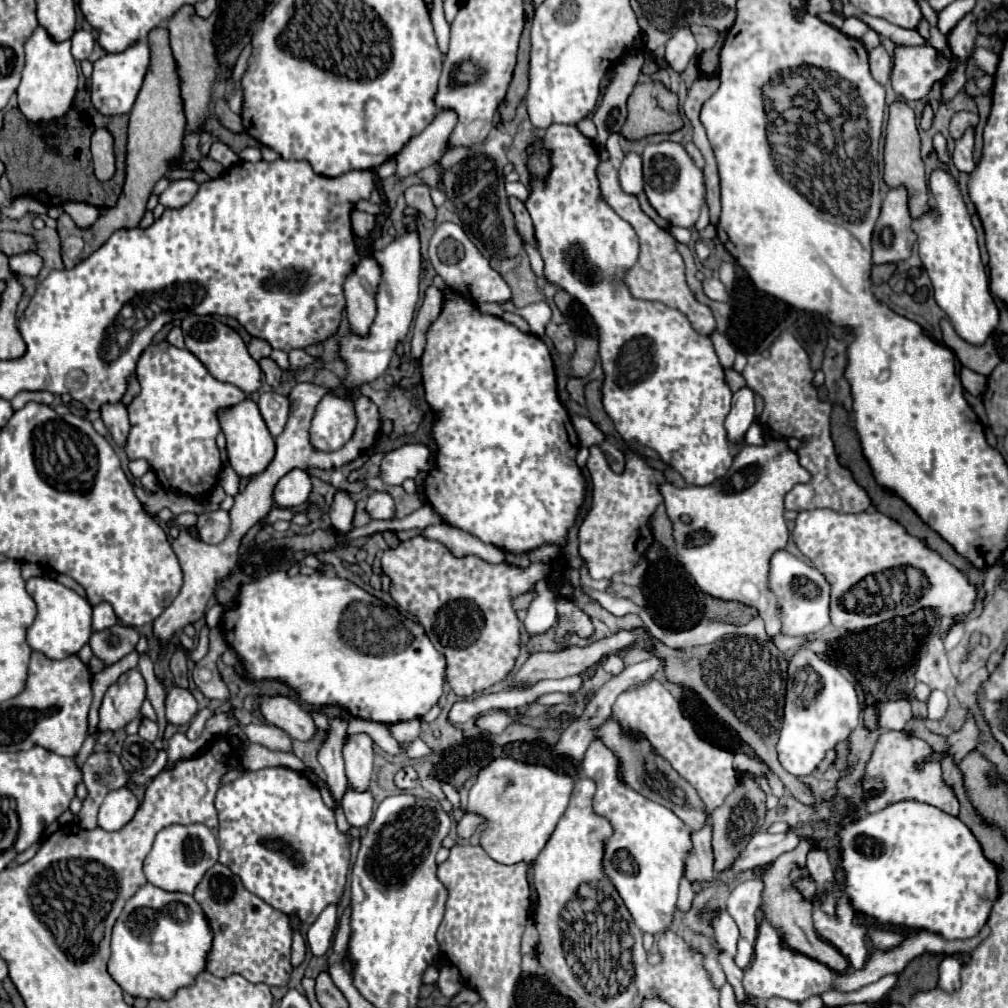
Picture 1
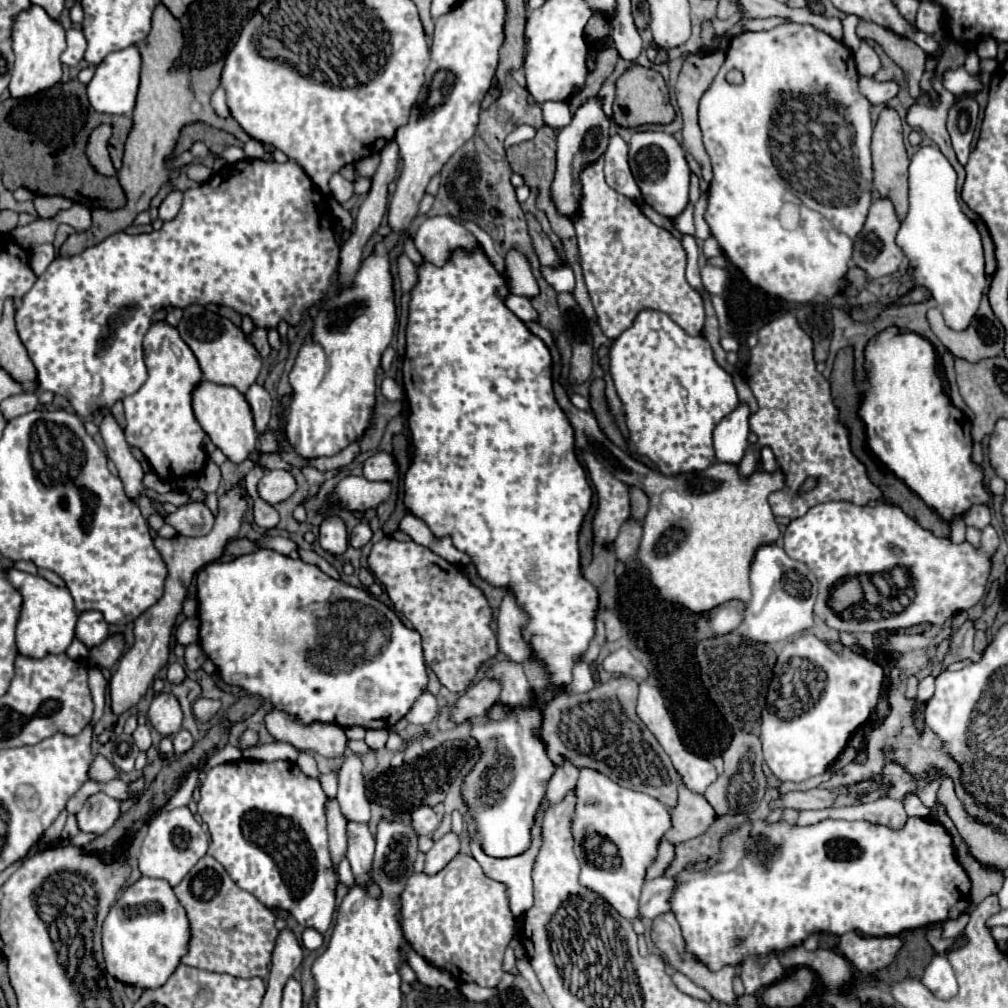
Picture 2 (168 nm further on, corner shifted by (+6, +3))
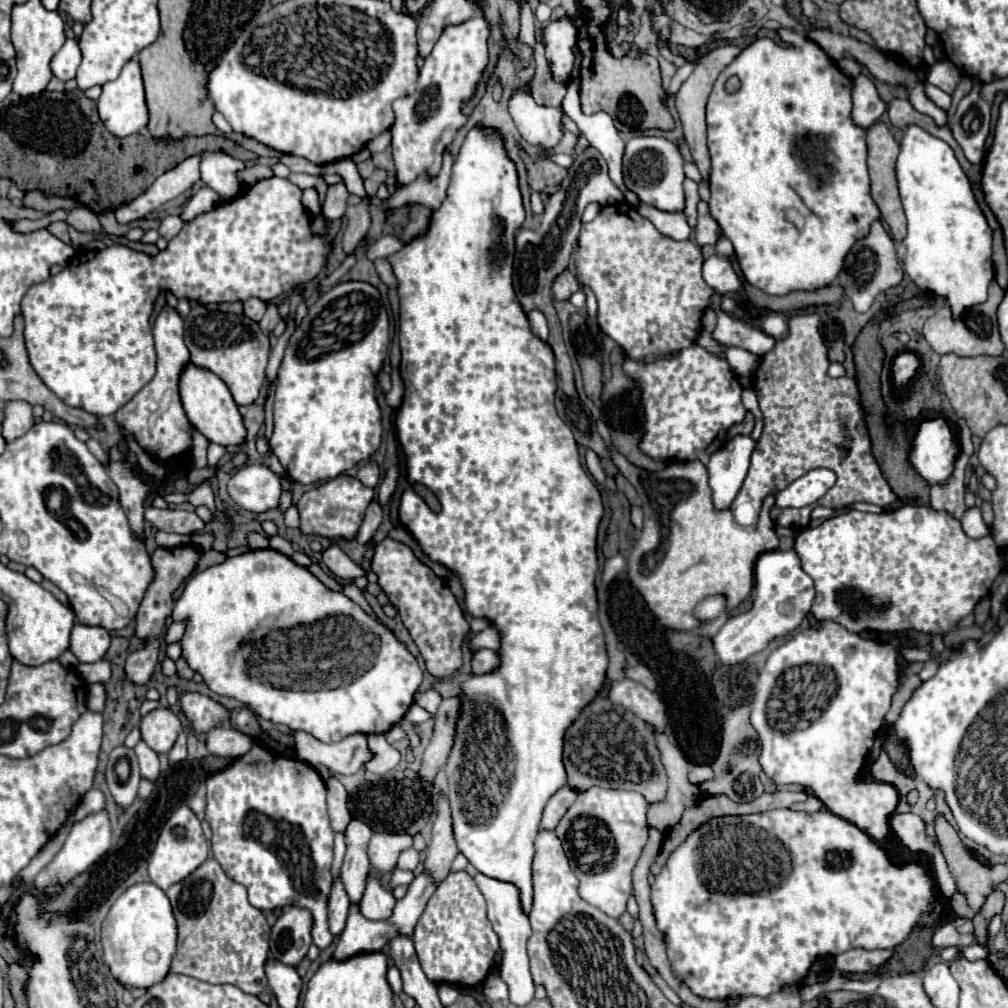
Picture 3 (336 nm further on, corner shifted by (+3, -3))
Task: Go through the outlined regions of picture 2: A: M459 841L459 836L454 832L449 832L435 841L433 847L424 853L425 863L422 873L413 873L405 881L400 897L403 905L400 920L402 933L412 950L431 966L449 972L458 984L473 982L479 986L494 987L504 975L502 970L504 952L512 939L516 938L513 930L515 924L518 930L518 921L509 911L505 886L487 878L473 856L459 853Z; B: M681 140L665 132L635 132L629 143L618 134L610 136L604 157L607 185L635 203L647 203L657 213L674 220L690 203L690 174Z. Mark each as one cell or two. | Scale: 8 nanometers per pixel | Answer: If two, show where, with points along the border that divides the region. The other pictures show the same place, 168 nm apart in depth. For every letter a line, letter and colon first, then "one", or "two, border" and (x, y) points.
A: two, border (459, 853), (435, 873), (431, 875), (421, 873)
B: two, border (628, 143), (627, 163), (639, 188), (642, 201)

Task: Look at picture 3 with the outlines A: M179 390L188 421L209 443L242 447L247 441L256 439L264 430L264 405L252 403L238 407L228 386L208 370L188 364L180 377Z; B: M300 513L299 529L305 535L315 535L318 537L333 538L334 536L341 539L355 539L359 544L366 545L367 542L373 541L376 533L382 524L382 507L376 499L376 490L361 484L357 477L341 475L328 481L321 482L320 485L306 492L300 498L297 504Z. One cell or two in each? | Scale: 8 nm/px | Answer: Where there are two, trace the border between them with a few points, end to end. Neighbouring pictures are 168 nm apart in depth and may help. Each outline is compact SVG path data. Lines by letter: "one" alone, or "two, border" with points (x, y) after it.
A: two, border (239, 407), (238, 410), (243, 420), (246, 431), (245, 438), (247, 440)
B: two, border (375, 497), (365, 509), (355, 538)

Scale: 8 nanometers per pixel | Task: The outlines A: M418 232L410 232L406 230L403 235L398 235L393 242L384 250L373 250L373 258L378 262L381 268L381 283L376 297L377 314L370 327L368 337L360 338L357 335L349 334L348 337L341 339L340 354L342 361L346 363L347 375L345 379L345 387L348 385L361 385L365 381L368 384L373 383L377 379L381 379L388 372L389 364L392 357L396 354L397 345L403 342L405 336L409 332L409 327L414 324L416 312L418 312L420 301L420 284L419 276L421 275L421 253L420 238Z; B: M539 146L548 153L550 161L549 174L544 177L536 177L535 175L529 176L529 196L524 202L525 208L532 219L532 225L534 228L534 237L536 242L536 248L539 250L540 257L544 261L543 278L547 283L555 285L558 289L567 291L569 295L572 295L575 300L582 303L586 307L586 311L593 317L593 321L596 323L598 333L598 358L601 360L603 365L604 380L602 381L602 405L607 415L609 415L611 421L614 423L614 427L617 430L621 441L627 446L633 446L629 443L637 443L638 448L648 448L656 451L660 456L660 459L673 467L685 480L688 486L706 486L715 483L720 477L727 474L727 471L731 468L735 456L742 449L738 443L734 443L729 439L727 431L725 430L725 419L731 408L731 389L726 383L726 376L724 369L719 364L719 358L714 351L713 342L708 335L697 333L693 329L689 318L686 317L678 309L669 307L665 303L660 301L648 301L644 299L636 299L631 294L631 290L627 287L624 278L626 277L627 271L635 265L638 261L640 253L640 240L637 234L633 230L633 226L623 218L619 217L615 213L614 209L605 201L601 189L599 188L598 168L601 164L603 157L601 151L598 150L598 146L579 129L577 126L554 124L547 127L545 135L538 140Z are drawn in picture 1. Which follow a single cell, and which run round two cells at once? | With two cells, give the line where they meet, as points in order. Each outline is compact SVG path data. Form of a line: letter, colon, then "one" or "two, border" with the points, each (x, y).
A: one
B: one

